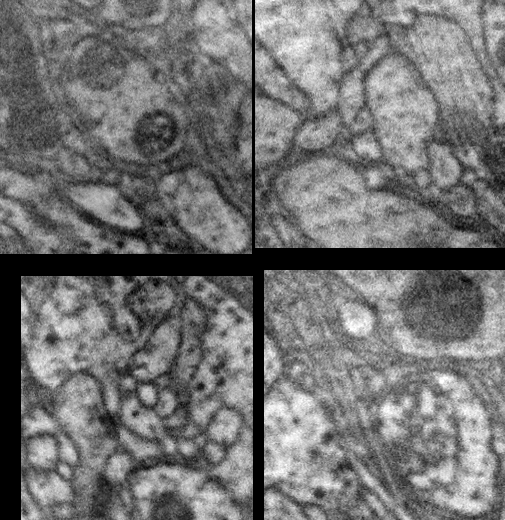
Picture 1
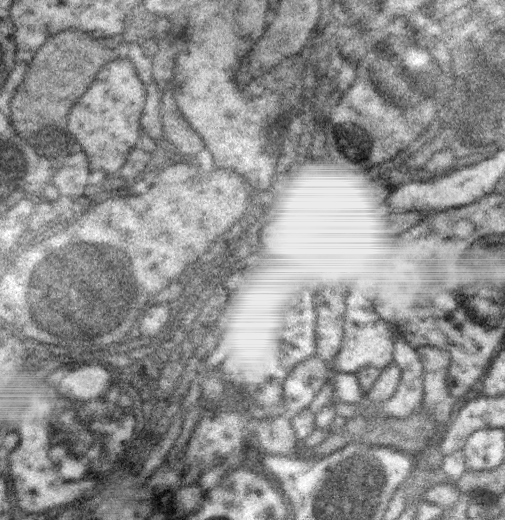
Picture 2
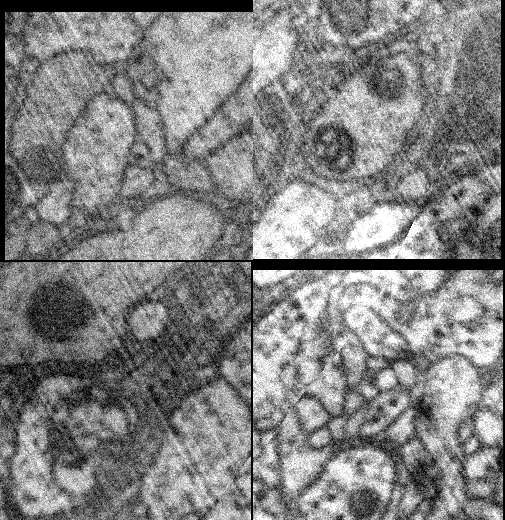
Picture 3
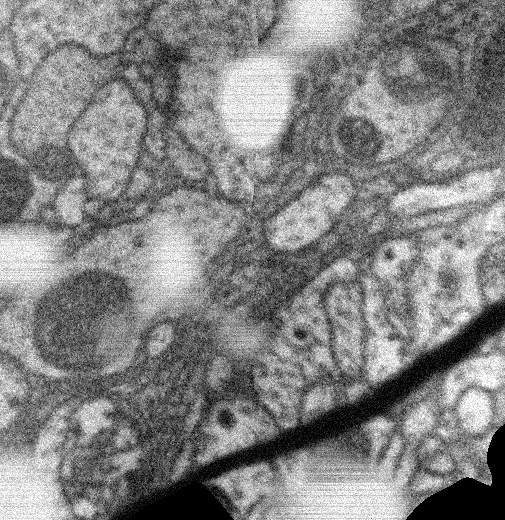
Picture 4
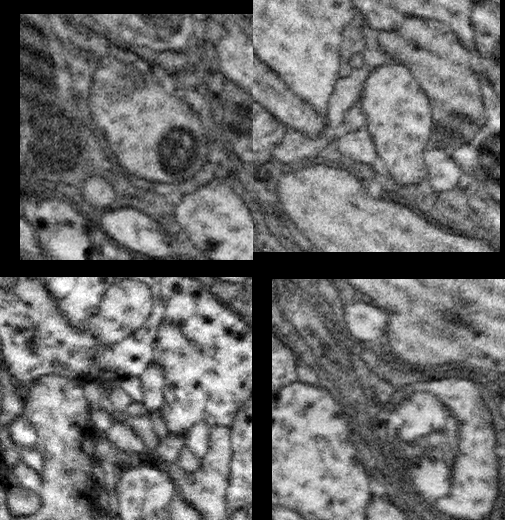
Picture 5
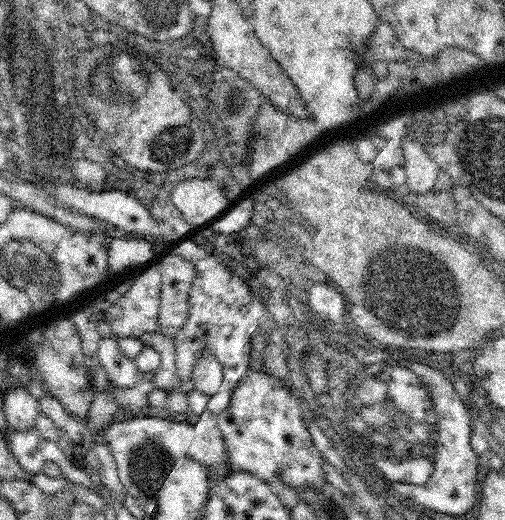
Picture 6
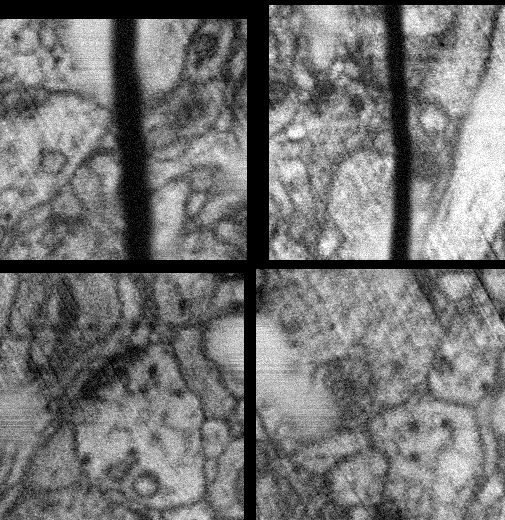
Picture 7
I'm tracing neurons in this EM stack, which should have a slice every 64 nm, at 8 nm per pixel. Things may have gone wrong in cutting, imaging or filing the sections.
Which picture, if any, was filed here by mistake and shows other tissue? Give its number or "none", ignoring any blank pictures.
7

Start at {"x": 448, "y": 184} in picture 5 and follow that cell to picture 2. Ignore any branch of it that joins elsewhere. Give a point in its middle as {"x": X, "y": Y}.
{"x": 71, "y": 179}

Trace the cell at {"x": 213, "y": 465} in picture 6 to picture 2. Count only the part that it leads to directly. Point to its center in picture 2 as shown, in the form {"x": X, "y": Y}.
{"x": 276, "y": 435}

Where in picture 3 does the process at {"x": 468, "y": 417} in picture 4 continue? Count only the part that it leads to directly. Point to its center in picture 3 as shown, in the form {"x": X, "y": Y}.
{"x": 490, "y": 427}

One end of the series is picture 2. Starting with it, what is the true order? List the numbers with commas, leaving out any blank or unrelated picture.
2, 4, 6, 1, 3, 5

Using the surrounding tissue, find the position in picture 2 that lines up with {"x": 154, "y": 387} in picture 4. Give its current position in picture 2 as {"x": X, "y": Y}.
{"x": 149, "y": 360}

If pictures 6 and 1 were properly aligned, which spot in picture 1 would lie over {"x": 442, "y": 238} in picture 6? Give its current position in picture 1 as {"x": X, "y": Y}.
{"x": 461, "y": 229}

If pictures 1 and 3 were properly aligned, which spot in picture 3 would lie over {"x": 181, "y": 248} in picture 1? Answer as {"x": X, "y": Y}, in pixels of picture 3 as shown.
{"x": 311, "y": 277}

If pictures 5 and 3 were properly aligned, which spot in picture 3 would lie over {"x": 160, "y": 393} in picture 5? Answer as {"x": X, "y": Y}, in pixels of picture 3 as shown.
{"x": 349, "y": 374}

